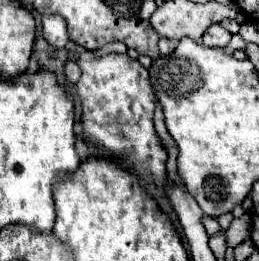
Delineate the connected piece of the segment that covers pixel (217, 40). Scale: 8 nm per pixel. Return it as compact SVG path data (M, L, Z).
M212 25L212 27L208 27L208 31L204 33L202 43L208 45L208 47L224 47L224 45L228 45L230 37L232 37L232 35L230 35L226 29L222 29L220 25Z

